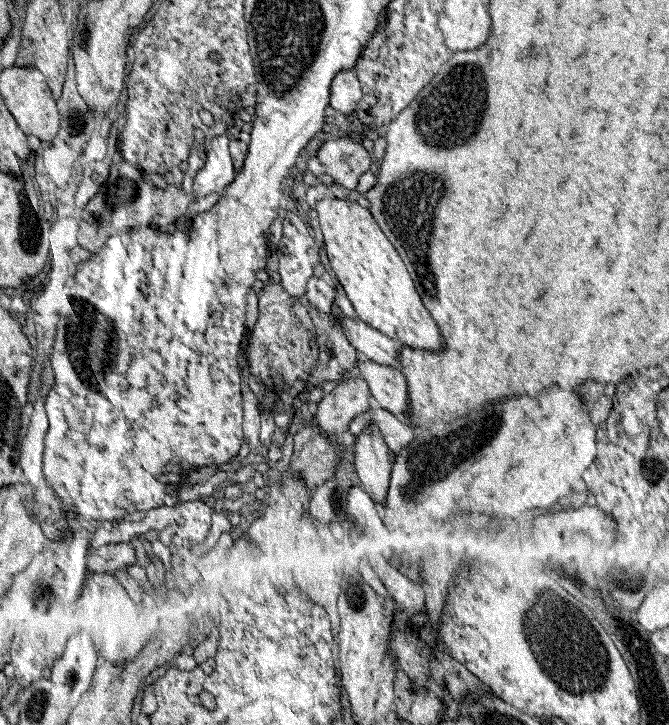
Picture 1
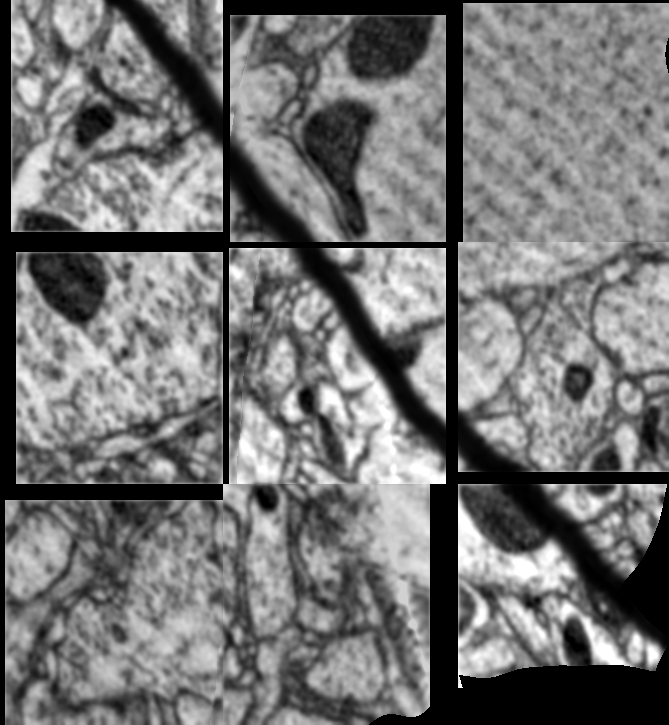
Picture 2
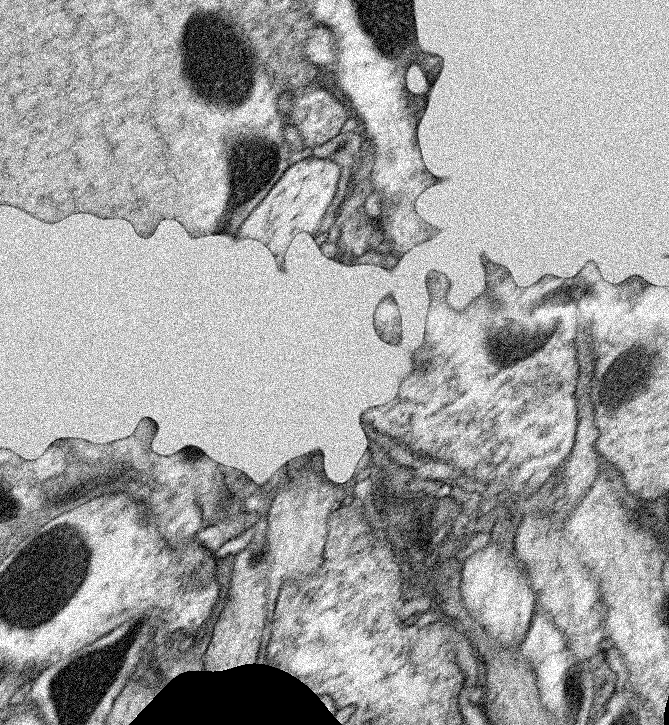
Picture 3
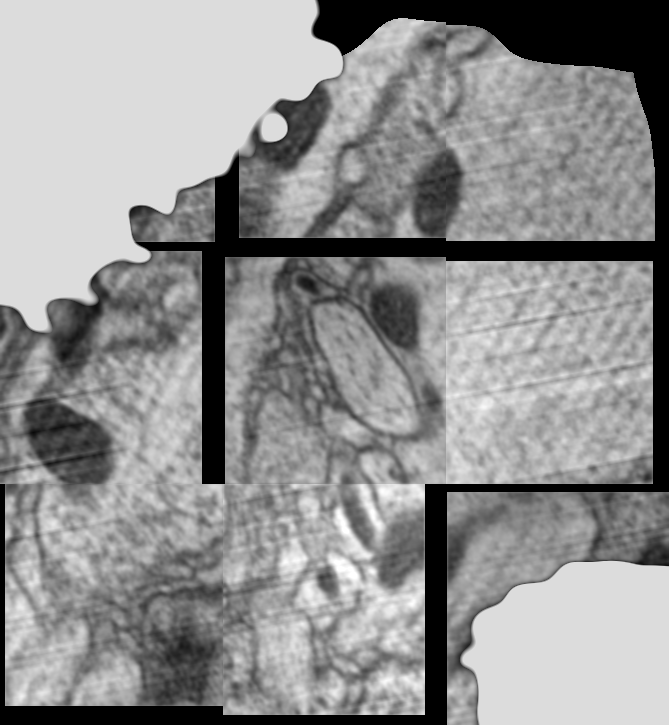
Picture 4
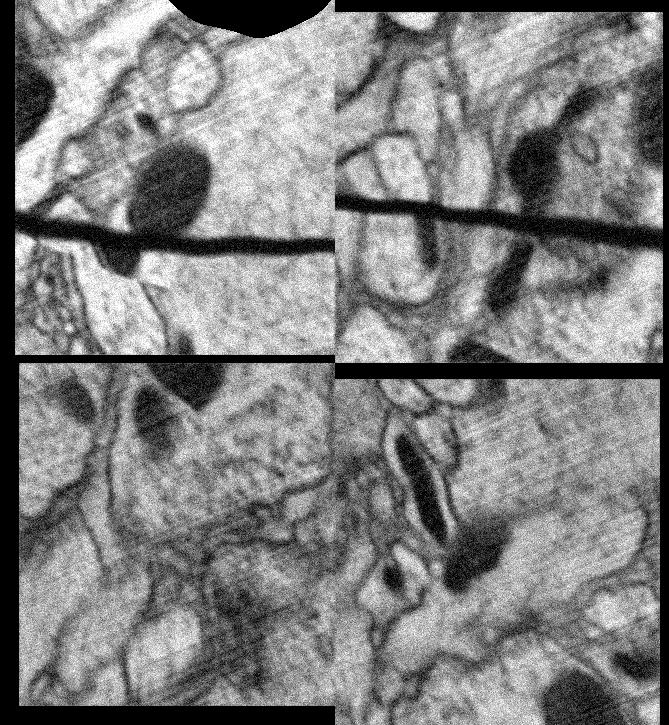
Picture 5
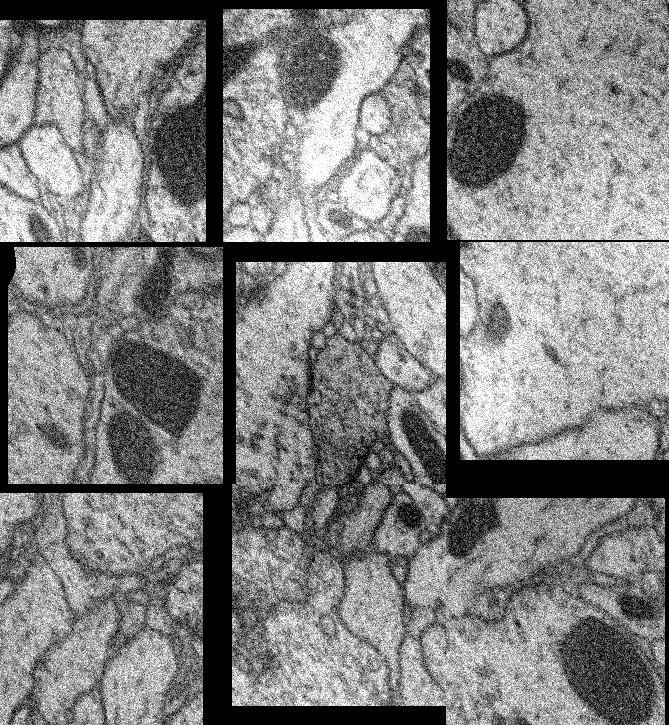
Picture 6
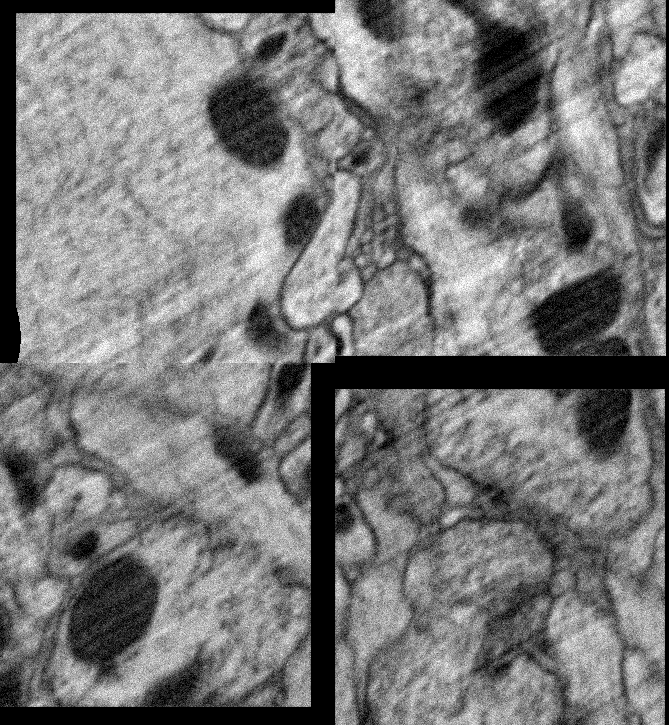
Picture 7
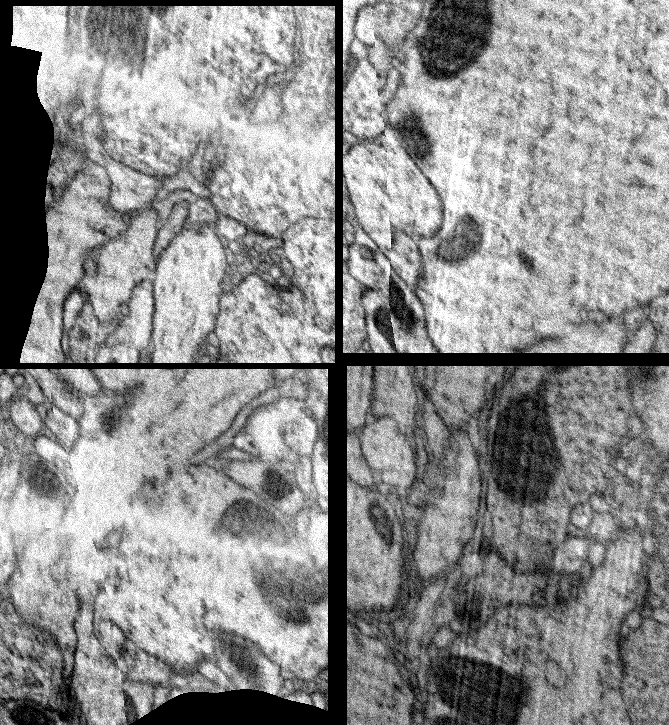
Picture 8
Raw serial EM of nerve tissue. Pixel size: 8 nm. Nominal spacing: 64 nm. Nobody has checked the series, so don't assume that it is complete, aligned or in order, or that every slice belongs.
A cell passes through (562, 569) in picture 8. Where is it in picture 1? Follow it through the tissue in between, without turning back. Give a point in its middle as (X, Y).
(221, 172)

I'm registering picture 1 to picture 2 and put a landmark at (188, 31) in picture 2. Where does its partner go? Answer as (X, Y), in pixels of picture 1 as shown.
(253, 61)

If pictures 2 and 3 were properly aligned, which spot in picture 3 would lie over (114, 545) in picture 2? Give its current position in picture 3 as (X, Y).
(423, 564)

